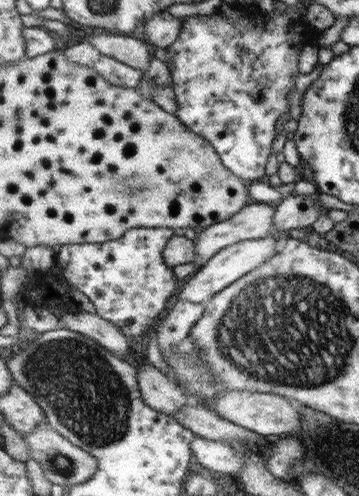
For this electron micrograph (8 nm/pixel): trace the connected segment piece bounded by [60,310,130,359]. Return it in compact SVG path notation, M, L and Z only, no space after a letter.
M80 310L76 314L67 314L67 317L60 319L60 328L83 334L117 357L130 359L127 335L123 334L119 326L115 326L113 322L109 322L97 313L89 314Z

